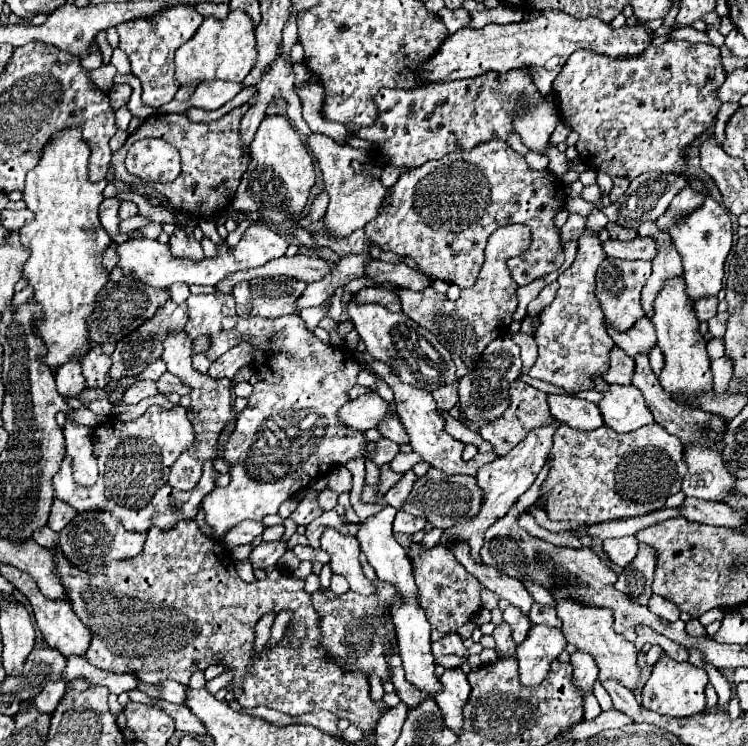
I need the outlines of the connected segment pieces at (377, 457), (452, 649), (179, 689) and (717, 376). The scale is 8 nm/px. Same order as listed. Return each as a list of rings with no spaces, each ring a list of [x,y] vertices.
[[[382,438],[382,440],[376,442],[376,450],[374,450],[374,454],[372,454],[372,460],[374,460],[374,464],[384,466],[384,464],[388,464],[398,452],[400,452],[400,446],[398,446],[396,442],[390,442],[390,440]]]
[[[446,634],[442,640],[438,642],[432,642],[432,654],[438,658],[438,656],[444,656],[444,654],[456,654],[456,656],[470,656],[474,654],[480,654],[483,647],[477,642],[474,643],[469,649],[464,648],[462,644],[462,638],[458,634]]]
[[[164,682],[162,686],[158,686],[160,690],[160,698],[168,700],[168,702],[176,702],[176,704],[184,704],[186,696],[188,696],[188,688],[184,688],[182,684],[176,682]]]
[[[726,358],[712,360],[712,374],[714,374],[714,392],[724,394],[730,384],[730,364]]]

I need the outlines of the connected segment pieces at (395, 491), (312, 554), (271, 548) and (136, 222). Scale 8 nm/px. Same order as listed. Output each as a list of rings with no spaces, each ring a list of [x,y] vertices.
[[[412,470],[404,472],[402,478],[386,492],[386,502],[388,502],[390,506],[394,506],[396,510],[400,510],[402,502],[406,500],[406,494],[410,492],[410,486],[414,484],[414,478],[416,478],[416,474],[414,474]]]
[[[298,544],[298,546],[294,546],[292,550],[296,552],[298,560],[310,560],[310,562],[318,560],[318,562],[322,562],[322,564],[326,564],[326,562],[328,562],[326,552],[322,552],[320,548],[312,548],[312,546],[300,546],[300,544]]]
[[[278,540],[278,542],[260,542],[260,546],[256,546],[250,554],[250,562],[254,570],[266,570],[266,568],[274,568],[278,558],[286,552],[286,542]]]
[[[136,215],[127,220],[122,220],[122,222],[120,222],[120,231],[121,231],[121,233],[128,234],[128,232],[136,230],[138,228],[142,228],[142,227],[148,225],[149,223],[150,222],[147,219]]]

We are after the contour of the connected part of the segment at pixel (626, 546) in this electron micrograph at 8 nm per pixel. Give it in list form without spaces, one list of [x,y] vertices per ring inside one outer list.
[[[626,536],[626,538],[614,538],[614,540],[606,540],[604,542],[604,552],[610,556],[610,560],[616,566],[628,566],[636,554],[638,554],[638,540],[634,536]]]

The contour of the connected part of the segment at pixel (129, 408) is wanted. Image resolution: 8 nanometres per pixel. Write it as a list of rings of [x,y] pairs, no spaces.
[[[156,394],[153,397],[148,397],[136,405],[125,405],[119,404],[113,406],[111,409],[111,417],[121,421],[129,422],[139,418],[146,412],[146,410],[152,405],[160,405],[166,410],[174,408],[174,404],[172,404],[168,399],[163,399],[163,394]]]

